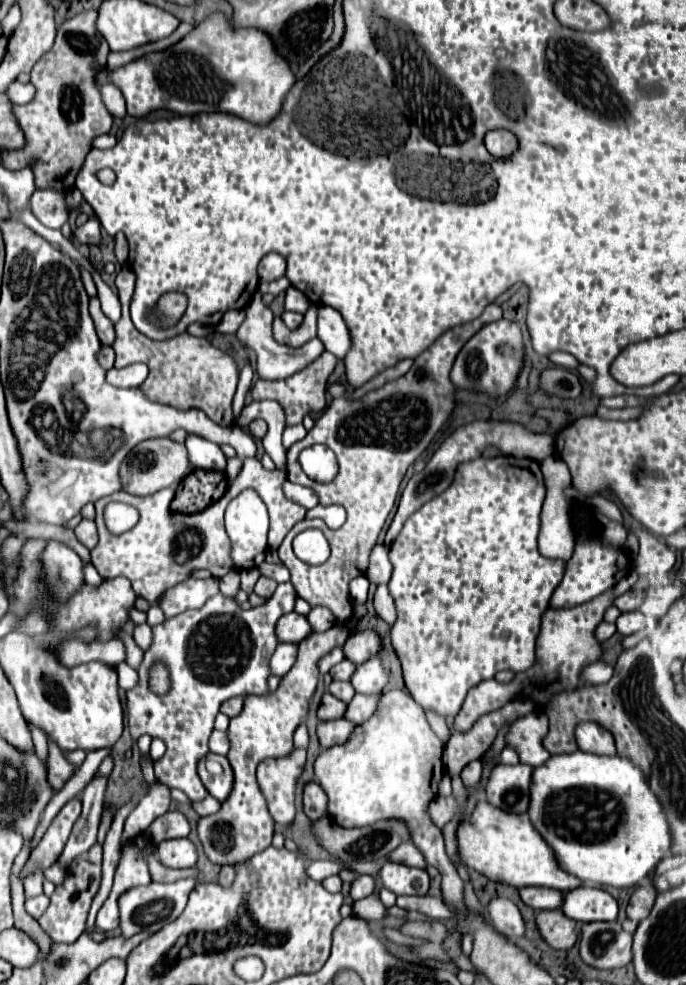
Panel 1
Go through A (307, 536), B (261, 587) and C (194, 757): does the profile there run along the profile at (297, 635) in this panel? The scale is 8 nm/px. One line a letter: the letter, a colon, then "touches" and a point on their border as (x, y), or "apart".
A: apart
B: apart
C: touches (277, 622)

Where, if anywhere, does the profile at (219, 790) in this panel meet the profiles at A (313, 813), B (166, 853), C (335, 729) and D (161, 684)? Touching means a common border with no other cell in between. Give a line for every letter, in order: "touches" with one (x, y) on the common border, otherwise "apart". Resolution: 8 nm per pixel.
A: apart
B: apart
C: apart
D: apart

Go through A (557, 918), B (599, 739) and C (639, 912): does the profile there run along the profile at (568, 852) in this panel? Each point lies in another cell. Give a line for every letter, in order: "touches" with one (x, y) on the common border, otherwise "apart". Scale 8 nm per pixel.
A: apart
B: touches (596, 753)
C: touches (643, 882)

